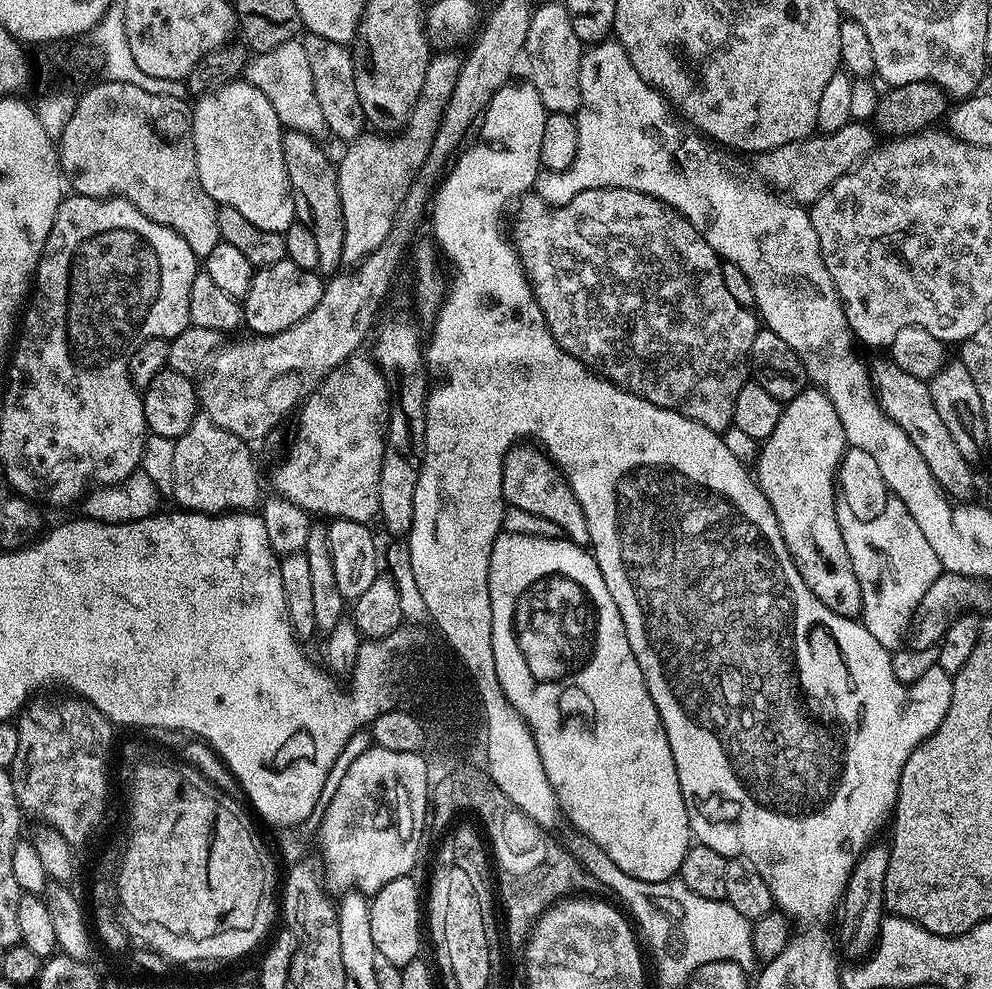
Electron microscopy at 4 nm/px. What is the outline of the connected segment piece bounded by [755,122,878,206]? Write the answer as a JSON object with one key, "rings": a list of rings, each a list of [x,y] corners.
{"rings":[[[849,122],[842,130],[807,136],[798,142],[786,142],[786,146],[772,148],[755,157],[756,172],[765,180],[769,189],[783,194],[797,206],[811,206],[816,199],[832,187],[833,182],[845,176],[865,156],[877,147],[878,136],[871,127]]]}

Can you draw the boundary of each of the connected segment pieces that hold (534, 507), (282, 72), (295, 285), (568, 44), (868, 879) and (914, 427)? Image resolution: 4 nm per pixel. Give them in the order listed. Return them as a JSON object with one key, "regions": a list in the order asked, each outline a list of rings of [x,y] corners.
{"regions":[[[[517,442],[505,451],[504,468],[500,471],[500,495],[505,505],[530,510],[530,514],[538,514],[538,518],[550,518],[550,522],[562,526],[564,536],[572,543],[591,545],[588,519],[574,490],[564,473],[553,463],[552,457],[535,443]]],[[[299,39],[287,40],[269,52],[257,52],[245,64],[243,79],[252,84],[274,106],[274,114],[278,114],[281,125],[293,132],[309,134],[325,131],[322,110],[318,107],[318,98],[314,94],[314,78],[310,75],[310,61],[306,59],[306,50]]],[[[287,258],[282,262],[274,262],[274,266],[255,269],[250,290],[242,298],[246,328],[249,328],[249,333],[258,336],[269,336],[282,330],[290,330],[290,326],[302,322],[302,318],[306,318],[306,314],[310,314],[310,310],[318,306],[324,286],[325,281],[319,271],[303,269]]],[[[564,3],[544,4],[541,8],[533,7],[523,55],[526,60],[528,56],[528,68],[532,71],[530,82],[538,90],[538,98],[542,98],[545,112],[557,112],[567,116],[579,112],[578,70],[584,53],[585,49],[578,34],[574,34],[574,26],[570,26],[570,14],[566,14]]],[[[870,846],[860,856],[846,882],[844,899],[842,901],[842,915],[838,920],[838,944],[849,956],[849,961],[860,962],[871,953],[880,938],[880,922],[886,915],[884,906],[884,887],[886,886],[886,870],[888,869],[888,848]]],[[[891,362],[885,364],[872,364],[870,371],[873,376],[873,383],[876,395],[885,413],[902,430],[906,430],[906,438],[918,446],[918,454],[926,458],[926,466],[930,466],[930,474],[948,493],[949,497],[956,502],[968,502],[973,499],[972,487],[976,480],[972,477],[972,468],[969,457],[958,450],[958,445],[954,443],[954,437],[950,435],[950,430],[939,416],[937,408],[934,407],[934,398],[928,389],[929,381],[919,380],[911,374],[906,374],[898,366]]]]}

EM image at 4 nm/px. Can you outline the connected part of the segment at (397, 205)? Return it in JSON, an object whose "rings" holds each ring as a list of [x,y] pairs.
{"rings":[[[436,54],[428,61],[426,80],[422,82],[420,100],[414,106],[414,110],[408,118],[403,129],[395,134],[361,134],[347,145],[344,157],[338,160],[336,185],[340,191],[342,202],[342,258],[344,264],[355,266],[364,257],[369,256],[376,250],[390,234],[390,230],[396,224],[396,217],[404,204],[406,194],[410,190],[412,181],[420,176],[420,168],[426,162],[426,158],[432,152],[432,143],[436,137],[436,131],[440,125],[442,114],[450,102],[450,94],[454,94],[454,82],[458,82],[460,73],[461,57],[456,54]]]}

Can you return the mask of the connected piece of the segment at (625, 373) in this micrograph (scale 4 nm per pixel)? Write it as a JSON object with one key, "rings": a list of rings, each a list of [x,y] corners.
{"rings":[[[595,188],[594,190],[586,190],[582,194],[578,194],[578,198],[574,198],[570,202],[566,202],[562,206],[553,208],[545,204],[541,196],[535,194],[525,194],[515,201],[514,209],[516,213],[512,216],[512,236],[510,232],[510,243],[516,250],[519,257],[520,265],[524,268],[524,277],[532,286],[532,297],[538,302],[538,306],[542,310],[542,314],[546,318],[546,326],[550,330],[550,334],[554,334],[554,338],[558,342],[558,346],[562,346],[562,350],[573,357],[578,362],[582,362],[586,367],[592,369],[598,376],[616,384],[619,388],[625,388],[627,392],[633,392],[638,398],[646,398],[646,402],[650,402],[654,406],[662,406],[666,410],[674,410],[678,414],[682,414],[686,418],[690,418],[694,422],[698,422],[702,426],[706,426],[706,430],[723,434],[728,428],[733,427],[732,419],[734,418],[734,402],[738,402],[738,390],[742,390],[742,386],[749,383],[750,380],[750,346],[754,346],[754,338],[758,331],[758,316],[752,308],[743,308],[738,306],[738,302],[734,302],[734,297],[726,291],[726,282],[722,282],[722,261],[716,255],[711,246],[706,242],[706,238],[702,238],[702,234],[698,234],[698,230],[694,230],[694,226],[690,226],[690,222],[680,212],[676,212],[666,202],[662,202],[656,196],[647,196],[638,190],[630,190],[629,188]]]}

